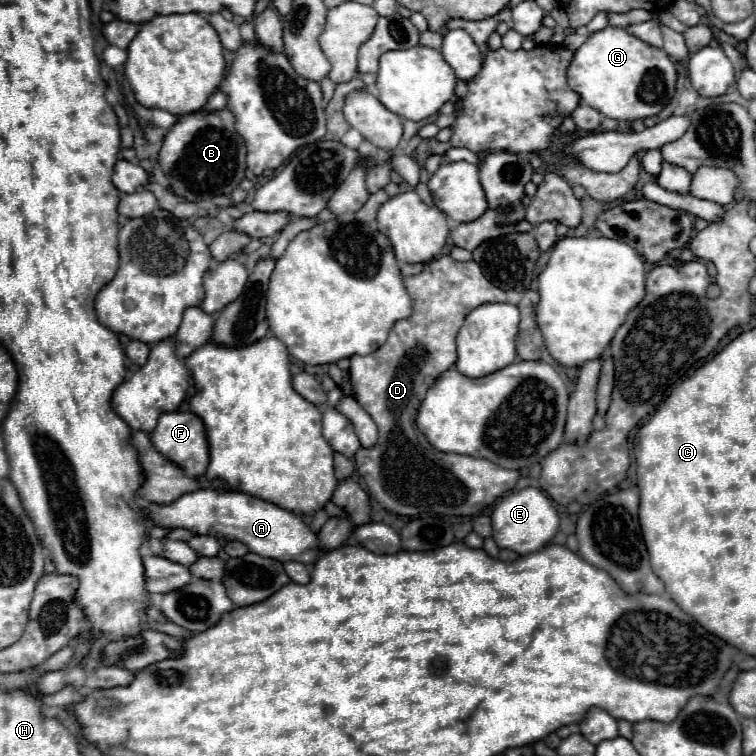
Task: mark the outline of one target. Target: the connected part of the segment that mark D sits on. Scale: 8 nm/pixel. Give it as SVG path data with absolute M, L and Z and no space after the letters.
M450 255L426 263L420 275L404 277L404 285L408 295L412 297L412 309L414 309L412 317L398 321L392 327L388 341L382 347L378 347L374 353L350 357L350 383L352 383L354 397L364 407L364 411L370 417L374 417L374 423L378 425L376 445L368 449L362 447L360 451L356 451L356 467L358 473L364 477L364 481L368 483L370 495L384 509L390 509L396 515L408 515L408 517L418 517L422 513L454 515L454 517L478 515L488 505L492 505L498 497L502 497L506 491L514 489L520 473L502 469L486 459L438 451L416 427L416 415L422 399L426 397L428 387L438 377L438 371L446 371L450 365L456 363L456 333L460 331L464 317L472 309L480 307L482 303L506 301L506 293L482 275L482 269L476 261L462 263L462 261L454 261Z

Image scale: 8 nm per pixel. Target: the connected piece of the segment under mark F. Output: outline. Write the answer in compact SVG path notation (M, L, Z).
M180 411L162 413L150 437L152 437L152 445L156 445L156 449L160 449L164 457L168 457L168 461L172 461L174 465L180 465L180 469L184 469L188 477L204 477L206 467L208 467L208 441L206 441L204 425L196 415L188 411L186 413L180 413Z

